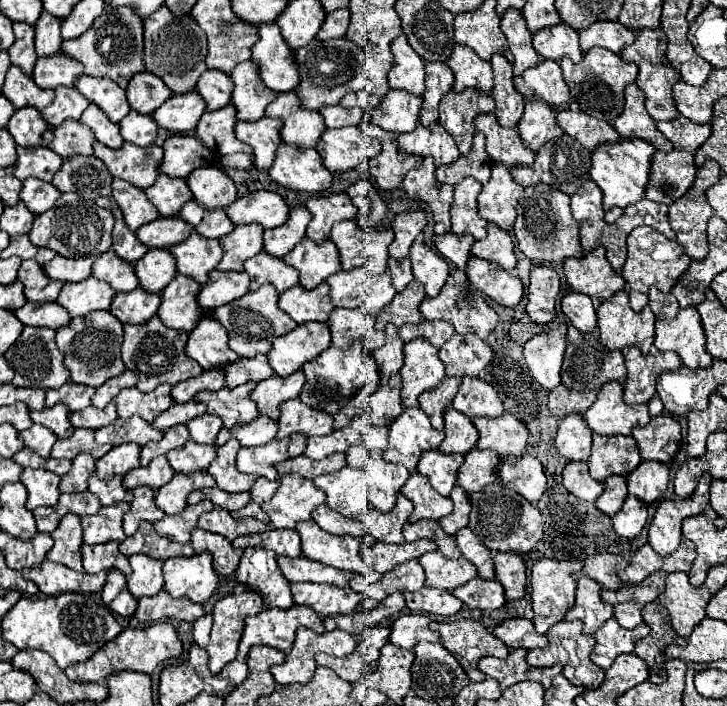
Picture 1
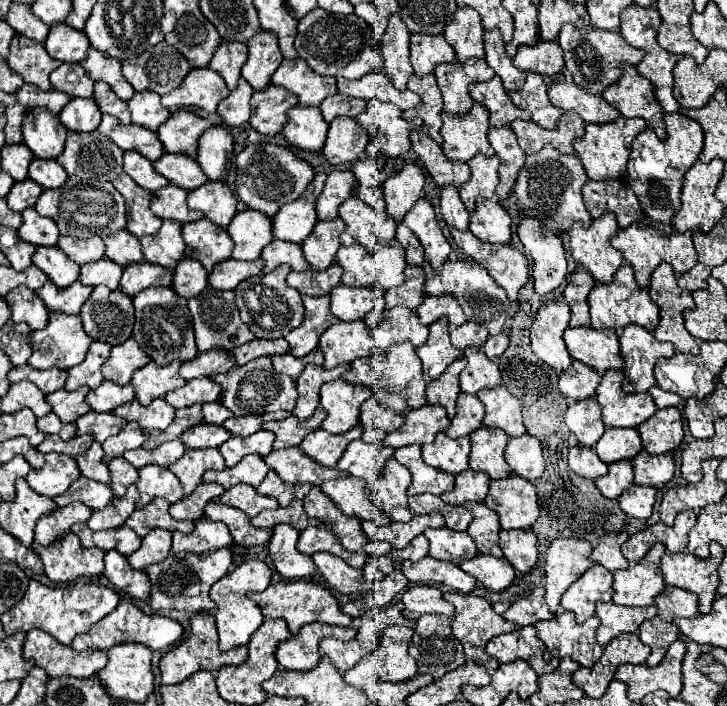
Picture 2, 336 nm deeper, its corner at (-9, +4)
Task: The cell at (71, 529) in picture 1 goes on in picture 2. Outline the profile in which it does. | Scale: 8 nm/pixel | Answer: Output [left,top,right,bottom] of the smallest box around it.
[36,502,92,546]

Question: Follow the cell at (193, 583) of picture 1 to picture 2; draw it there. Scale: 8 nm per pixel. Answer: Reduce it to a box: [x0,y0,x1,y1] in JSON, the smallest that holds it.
[172,518,234,554]

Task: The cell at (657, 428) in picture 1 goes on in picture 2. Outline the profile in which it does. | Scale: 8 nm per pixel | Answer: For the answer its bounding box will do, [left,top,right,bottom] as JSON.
[638,408,684,454]

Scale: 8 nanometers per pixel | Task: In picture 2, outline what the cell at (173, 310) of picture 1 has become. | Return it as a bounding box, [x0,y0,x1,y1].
[172,258,208,300]

